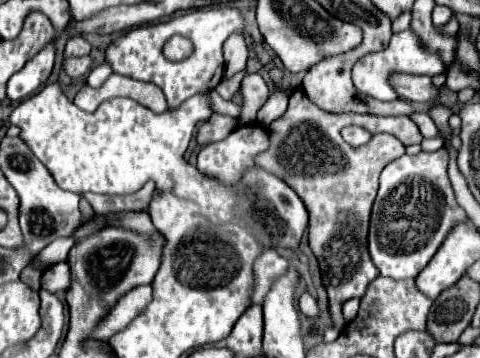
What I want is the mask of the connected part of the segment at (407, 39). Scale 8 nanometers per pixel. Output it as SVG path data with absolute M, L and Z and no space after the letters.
M407 28L403 32L393 34L389 46L383 52L363 56L353 66L353 82L363 94L367 94L371 98L395 100L397 92L395 92L393 84L389 84L389 76L393 76L397 72L415 74L415 76L437 76L437 74L445 72L445 64L443 64L443 60L441 60L441 56L437 52L431 52L421 44L421 38L417 36L417 32L413 32L413 28Z

